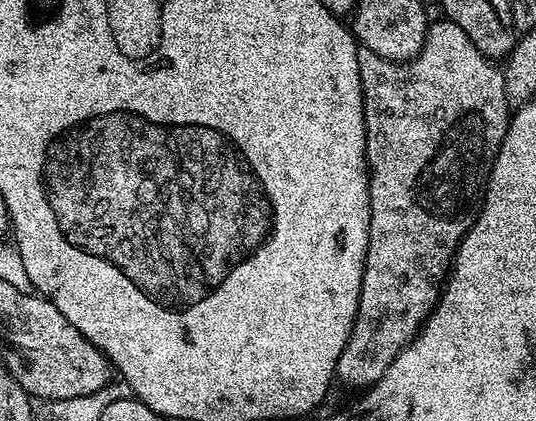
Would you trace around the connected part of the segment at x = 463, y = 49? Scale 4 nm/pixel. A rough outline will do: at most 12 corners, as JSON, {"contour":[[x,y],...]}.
{"contour":[[451,19],[358,49],[370,240],[336,372],[434,311],[512,107]]}

